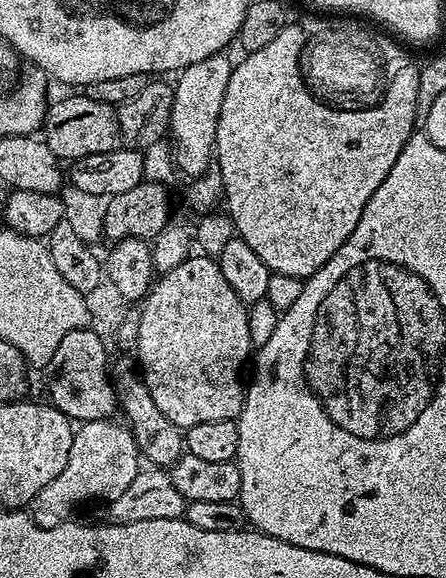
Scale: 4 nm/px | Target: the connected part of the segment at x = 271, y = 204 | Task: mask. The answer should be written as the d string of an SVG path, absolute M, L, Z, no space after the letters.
M286 23L283 31L279 31L279 35L275 35L275 39L271 39L271 43L267 43L267 47L259 47L259 51L254 53L245 53L242 56L242 61L238 60L234 64L231 79L227 79L223 107L219 111L219 127L217 128L215 146L215 167L222 175L225 188L223 201L225 205L229 204L227 212L233 219L236 236L244 239L247 247L251 247L251 251L255 251L255 255L259 255L259 259L263 259L263 263L270 273L282 273L302 279L319 271L319 267L323 267L323 263L327 263L327 259L331 259L331 255L335 255L339 251L339 247L343 247L343 243L351 235L351 231L355 231L355 223L359 223L363 207L367 207L371 195L375 195L375 187L379 187L379 183L383 183L383 179L387 179L387 175L391 175L391 167L395 167L395 159L399 159L399 151L403 151L409 138L414 136L413 124L418 124L419 121L417 96L419 95L419 75L421 74L420 68L401 69L401 73L397 73L397 81L393 81L393 90L389 93L389 101L385 101L385 105L381 105L381 109L375 110L372 115L369 113L364 113L364 115L329 113L329 109L321 109L321 104L315 103L315 99L307 91L305 81L301 78L301 52L305 46L306 36L306 30L301 30L293 23Z

